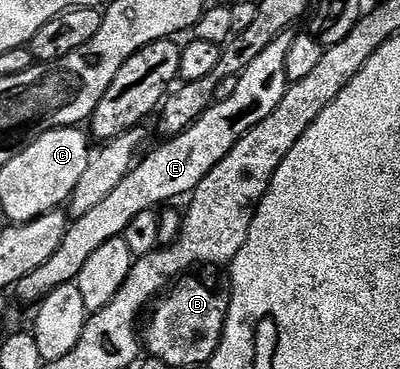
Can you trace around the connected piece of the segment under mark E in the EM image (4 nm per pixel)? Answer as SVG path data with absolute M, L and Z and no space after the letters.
M293 31L280 34L280 38L268 45L268 50L262 51L252 66L248 66L248 70L244 70L238 77L232 98L211 104L196 123L188 126L188 130L179 136L169 137L162 142L166 144L160 145L155 152L147 151L126 175L124 182L120 182L120 186L116 186L116 190L104 198L104 202L88 210L88 214L77 217L67 227L64 242L60 242L56 254L52 254L52 258L48 258L40 270L32 270L28 278L20 278L16 285L19 298L34 306L52 294L56 286L75 283L80 270L84 270L84 262L88 262L88 258L92 258L93 252L100 250L104 242L122 236L128 222L132 222L136 214L152 212L159 206L169 205L177 196L189 197L196 185L210 173L212 166L216 166L216 162L220 162L224 154L228 154L228 150L232 150L232 146L236 146L236 142L240 142L240 138L252 130L252 126L264 122L264 118L268 118L268 114L280 106L280 98L284 98L288 87L286 63L294 37Z

